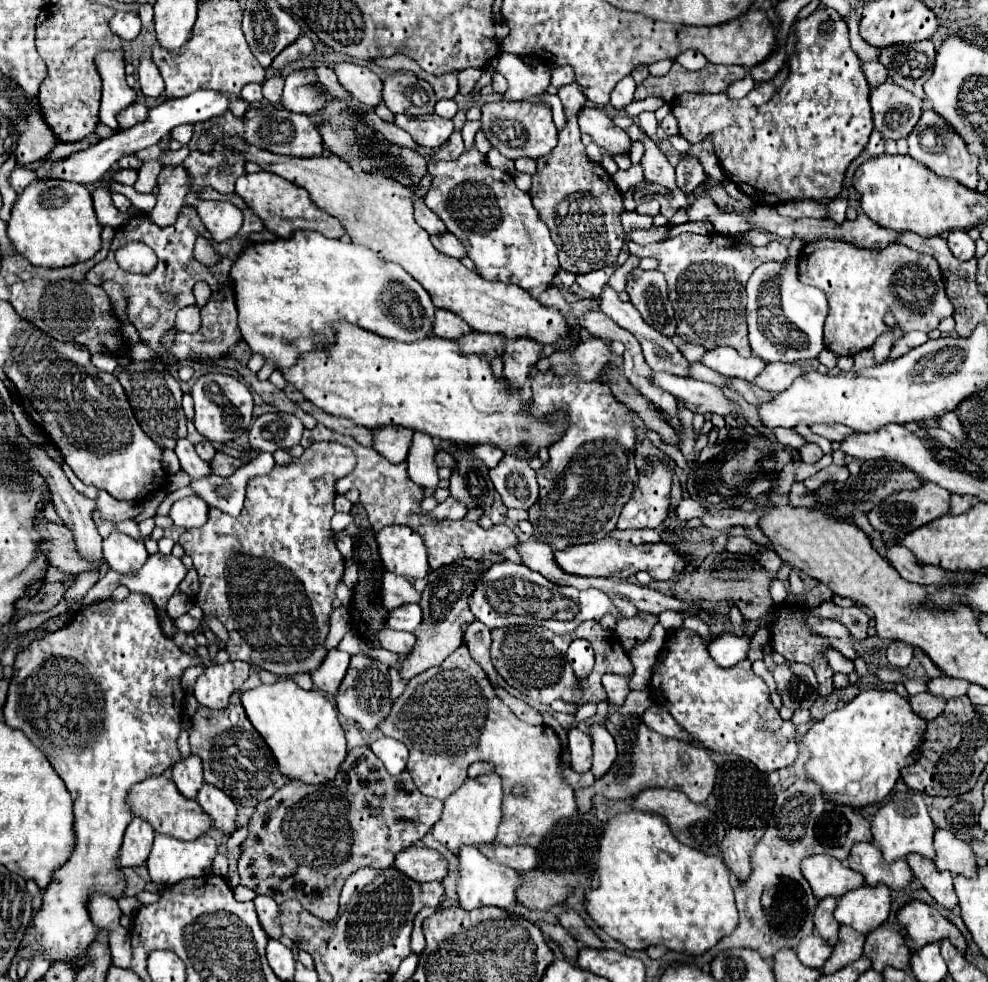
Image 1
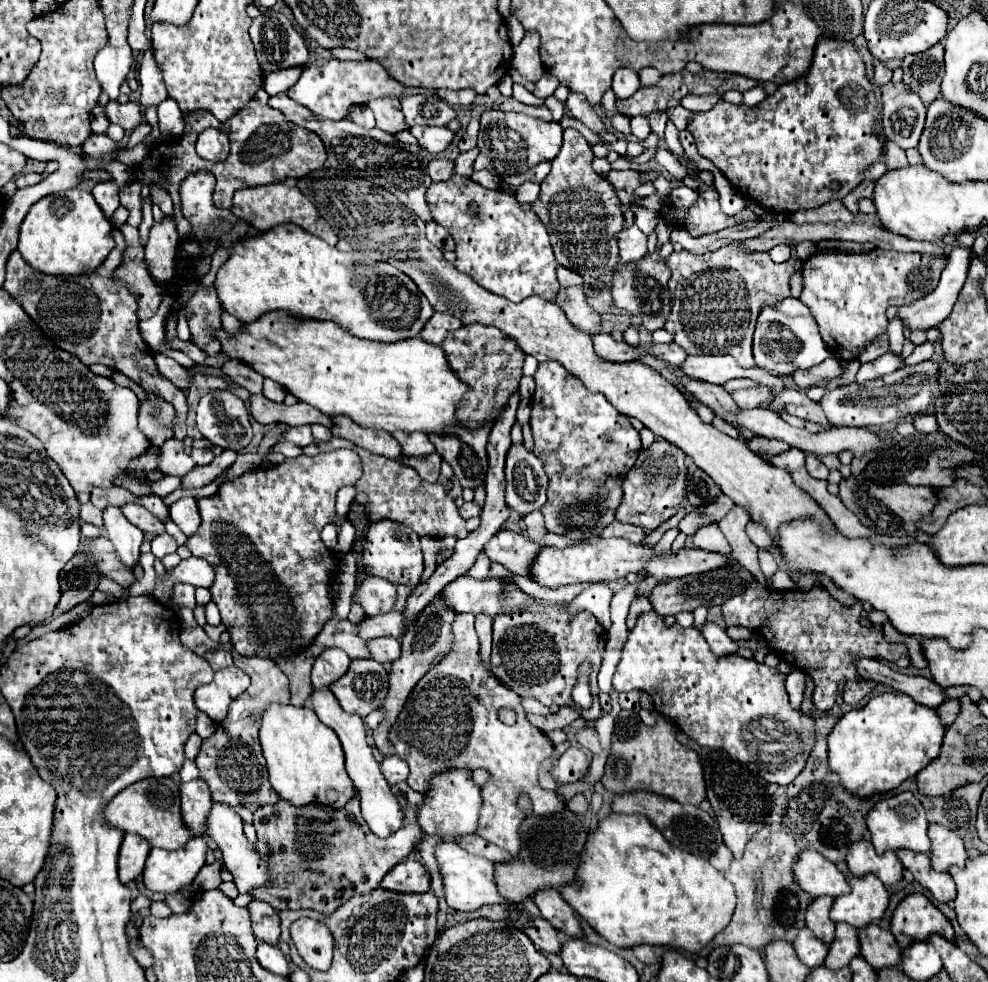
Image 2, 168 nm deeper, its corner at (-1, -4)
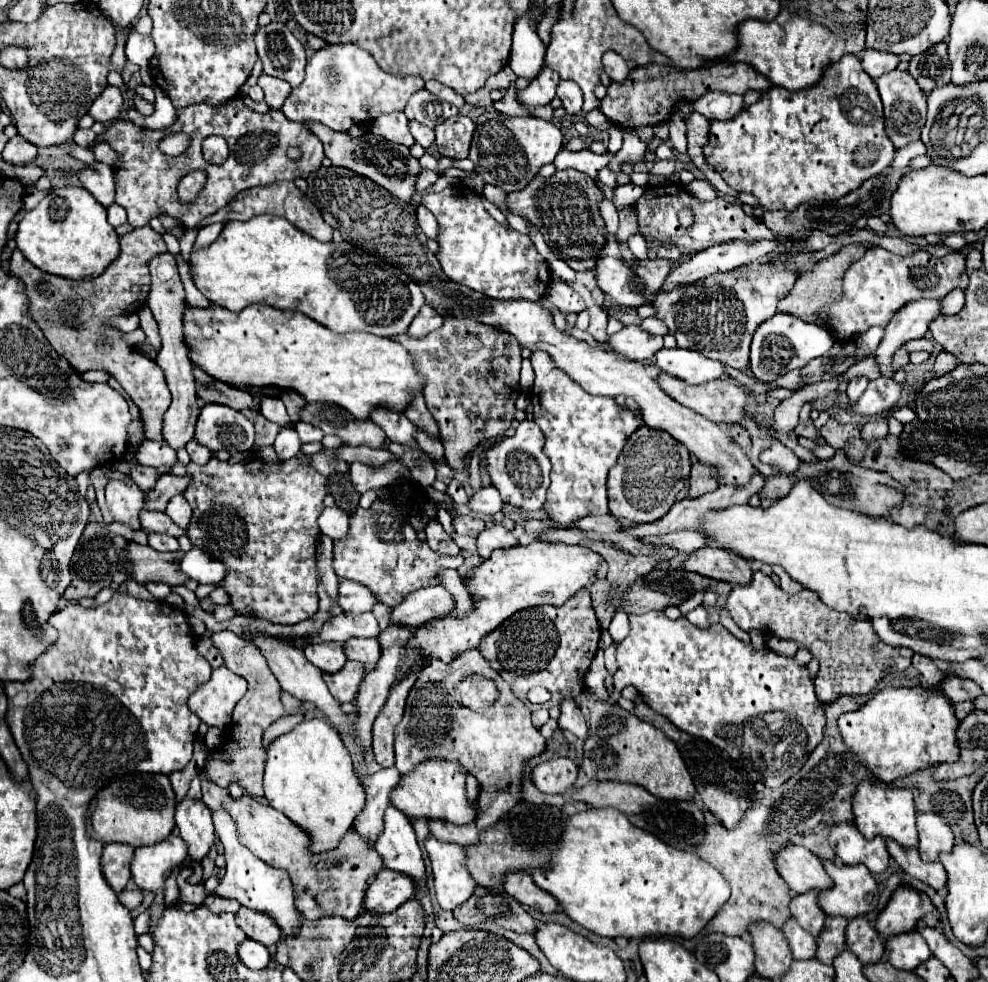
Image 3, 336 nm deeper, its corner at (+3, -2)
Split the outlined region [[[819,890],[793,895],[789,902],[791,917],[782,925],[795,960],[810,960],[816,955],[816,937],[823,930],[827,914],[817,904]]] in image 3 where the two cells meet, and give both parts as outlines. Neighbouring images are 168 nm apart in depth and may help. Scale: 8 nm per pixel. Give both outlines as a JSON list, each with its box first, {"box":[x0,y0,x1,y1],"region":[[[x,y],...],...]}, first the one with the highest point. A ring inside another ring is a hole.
[{"box":[789,890,827,937],"region":[[[807,890],[803,894],[793,895],[789,902],[791,917],[814,937],[819,936],[823,930],[827,917],[817,904],[818,894],[819,890]]]},{"box":[782,917,816,960],"region":[[[794,917],[788,918],[782,925],[782,933],[788,941],[795,960],[810,960],[816,955],[816,937],[804,930]]]}]

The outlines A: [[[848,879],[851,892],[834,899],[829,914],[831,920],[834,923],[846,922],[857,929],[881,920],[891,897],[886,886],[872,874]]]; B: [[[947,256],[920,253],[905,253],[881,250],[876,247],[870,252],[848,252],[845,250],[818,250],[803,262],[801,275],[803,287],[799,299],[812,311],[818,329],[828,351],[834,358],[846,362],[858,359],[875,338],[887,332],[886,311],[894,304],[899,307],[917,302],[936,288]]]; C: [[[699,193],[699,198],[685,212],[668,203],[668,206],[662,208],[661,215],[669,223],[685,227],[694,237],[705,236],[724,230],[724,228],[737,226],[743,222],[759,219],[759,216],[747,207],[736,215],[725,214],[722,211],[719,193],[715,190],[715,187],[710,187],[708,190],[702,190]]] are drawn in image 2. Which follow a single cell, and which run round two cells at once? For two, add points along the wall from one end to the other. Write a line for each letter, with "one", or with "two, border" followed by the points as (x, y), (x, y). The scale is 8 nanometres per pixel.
A: one
B: one
C: one

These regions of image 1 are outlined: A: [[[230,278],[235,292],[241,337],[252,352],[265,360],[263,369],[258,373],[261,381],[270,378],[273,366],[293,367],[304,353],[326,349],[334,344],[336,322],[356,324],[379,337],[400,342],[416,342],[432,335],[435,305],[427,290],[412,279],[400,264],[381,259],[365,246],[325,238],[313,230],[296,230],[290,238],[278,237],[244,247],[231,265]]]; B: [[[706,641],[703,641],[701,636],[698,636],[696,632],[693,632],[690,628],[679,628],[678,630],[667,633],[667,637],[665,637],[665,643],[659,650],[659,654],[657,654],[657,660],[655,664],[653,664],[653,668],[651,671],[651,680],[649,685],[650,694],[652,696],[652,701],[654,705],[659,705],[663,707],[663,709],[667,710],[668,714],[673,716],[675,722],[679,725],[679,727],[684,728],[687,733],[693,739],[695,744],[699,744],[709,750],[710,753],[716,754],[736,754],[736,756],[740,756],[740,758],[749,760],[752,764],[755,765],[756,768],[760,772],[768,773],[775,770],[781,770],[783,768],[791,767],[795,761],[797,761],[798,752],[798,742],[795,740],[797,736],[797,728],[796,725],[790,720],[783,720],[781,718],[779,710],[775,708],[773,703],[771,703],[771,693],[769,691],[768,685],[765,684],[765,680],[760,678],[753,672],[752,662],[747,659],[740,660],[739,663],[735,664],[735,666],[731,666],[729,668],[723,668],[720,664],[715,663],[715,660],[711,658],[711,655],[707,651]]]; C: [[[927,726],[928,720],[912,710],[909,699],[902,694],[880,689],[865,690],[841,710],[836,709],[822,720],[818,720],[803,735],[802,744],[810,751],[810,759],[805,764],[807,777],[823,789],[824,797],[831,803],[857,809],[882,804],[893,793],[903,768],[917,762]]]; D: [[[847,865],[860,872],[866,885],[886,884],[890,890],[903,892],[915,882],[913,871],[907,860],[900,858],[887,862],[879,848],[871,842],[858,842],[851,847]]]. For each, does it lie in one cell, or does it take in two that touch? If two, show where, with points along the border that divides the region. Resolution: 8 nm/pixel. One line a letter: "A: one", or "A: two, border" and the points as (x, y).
A: one
B: one
C: one
D: one

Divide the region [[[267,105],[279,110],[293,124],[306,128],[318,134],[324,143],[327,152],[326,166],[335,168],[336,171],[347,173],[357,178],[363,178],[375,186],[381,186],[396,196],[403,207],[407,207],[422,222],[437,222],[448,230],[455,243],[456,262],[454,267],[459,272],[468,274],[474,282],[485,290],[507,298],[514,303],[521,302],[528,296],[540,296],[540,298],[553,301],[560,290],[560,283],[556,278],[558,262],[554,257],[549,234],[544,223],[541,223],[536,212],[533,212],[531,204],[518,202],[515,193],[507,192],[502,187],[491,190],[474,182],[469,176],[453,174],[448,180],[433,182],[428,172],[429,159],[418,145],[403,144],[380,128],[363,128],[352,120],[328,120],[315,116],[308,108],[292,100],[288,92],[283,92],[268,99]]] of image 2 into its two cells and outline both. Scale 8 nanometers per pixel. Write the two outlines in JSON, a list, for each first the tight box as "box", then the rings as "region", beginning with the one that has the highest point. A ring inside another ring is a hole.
[{"box":[267,92,432,222],"region":[[[283,92],[268,99],[267,105],[279,110],[293,124],[318,134],[327,152],[326,166],[336,171],[363,178],[375,186],[381,186],[396,196],[403,207],[407,207],[422,222],[432,222],[430,207],[426,202],[426,190],[432,184],[428,172],[429,159],[418,145],[403,144],[380,128],[363,128],[352,120],[328,120],[315,116],[308,108],[292,100],[288,92]]]},{"box":[425,174,560,303],"region":[[[453,174],[447,181],[432,181],[425,197],[433,222],[448,230],[454,240],[458,258],[453,264],[459,272],[514,303],[533,295],[547,301],[555,299],[560,290],[556,278],[558,262],[544,223],[531,204],[518,202],[515,193],[502,187],[491,190],[459,174]]]}]

